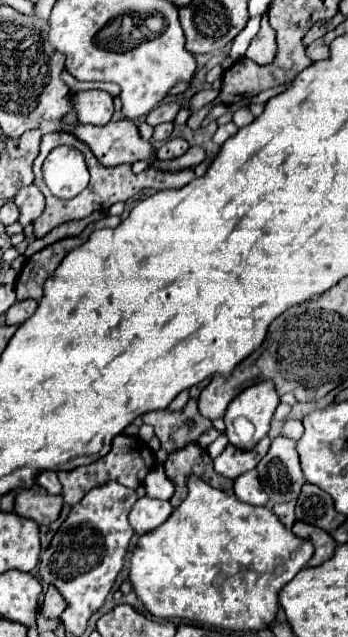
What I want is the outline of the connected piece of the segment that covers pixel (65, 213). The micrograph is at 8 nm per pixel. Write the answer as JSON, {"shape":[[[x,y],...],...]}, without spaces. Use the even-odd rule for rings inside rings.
{"shape":[[[51,132],[51,134],[45,134],[45,136],[41,138],[41,150],[39,150],[39,156],[35,158],[35,164],[33,164],[35,184],[37,184],[37,188],[45,194],[45,210],[43,210],[43,214],[41,214],[41,216],[33,222],[33,232],[35,232],[35,238],[43,238],[43,236],[45,236],[45,234],[49,234],[55,226],[65,224],[65,222],[71,222],[71,220],[81,220],[81,218],[89,216],[91,212],[95,212],[95,210],[107,212],[107,210],[109,210],[115,202],[119,202],[119,200],[121,200],[121,202],[125,202],[127,198],[135,196],[135,194],[137,194],[137,192],[141,192],[143,188],[153,188],[153,190],[181,188],[181,186],[189,184],[189,182],[191,182],[191,178],[203,176],[203,174],[205,174],[205,170],[209,168],[209,164],[211,164],[211,158],[207,158],[203,164],[199,164],[199,166],[195,166],[195,168],[189,168],[189,170],[175,170],[175,172],[171,172],[171,170],[159,170],[159,168],[153,168],[153,166],[151,166],[151,168],[147,168],[147,170],[145,170],[145,172],[141,172],[141,174],[133,174],[131,164],[121,164],[121,166],[105,168],[103,164],[99,164],[99,162],[97,162],[97,158],[89,152],[89,148],[85,148],[85,144],[81,144],[75,136],[69,136],[67,132]],[[63,144],[77,148],[77,150],[85,156],[85,162],[87,162],[87,166],[89,166],[89,174],[91,174],[91,182],[89,182],[89,186],[87,186],[81,194],[77,194],[75,198],[71,198],[71,200],[61,200],[61,198],[53,196],[53,194],[49,192],[49,188],[45,186],[45,182],[43,182],[43,174],[41,174],[43,160],[49,156],[49,152],[51,152],[53,148],[63,146]]]}

